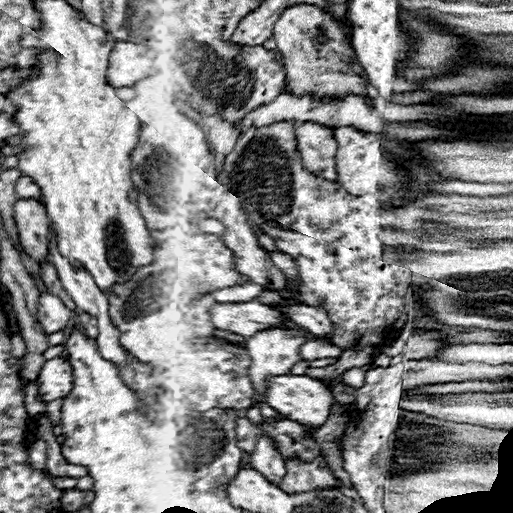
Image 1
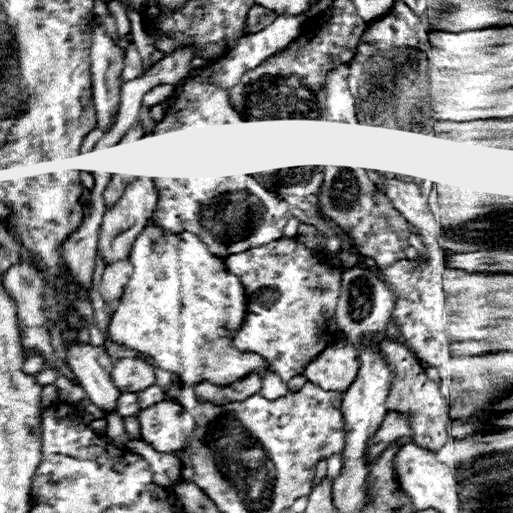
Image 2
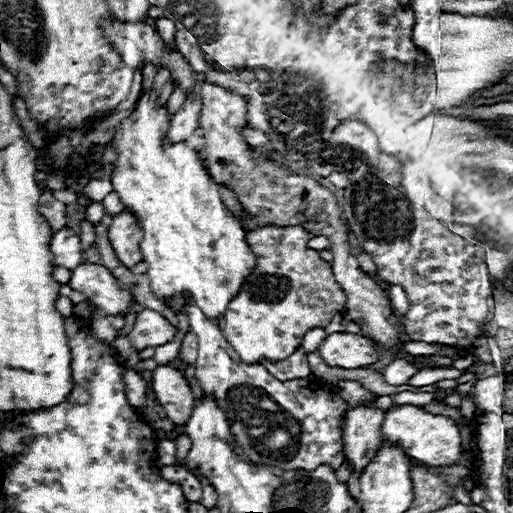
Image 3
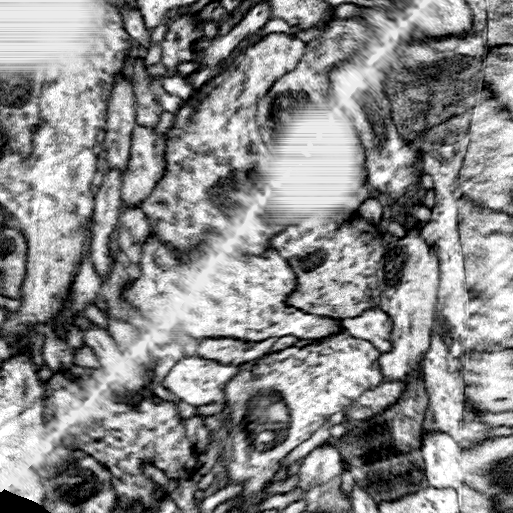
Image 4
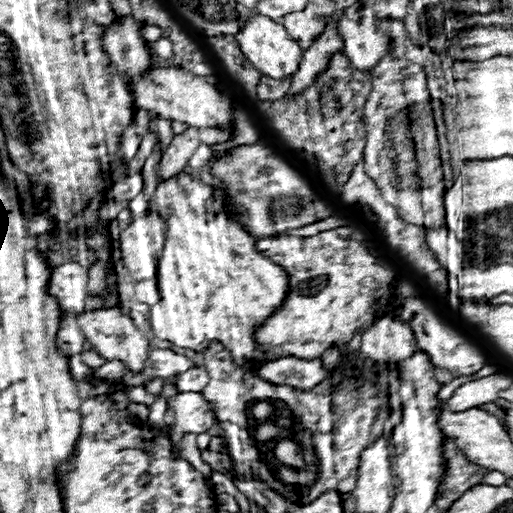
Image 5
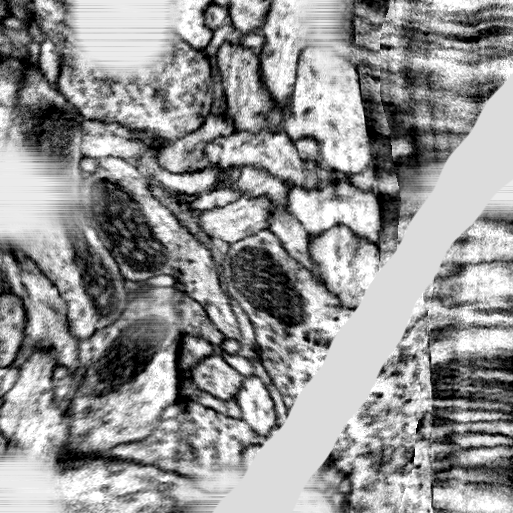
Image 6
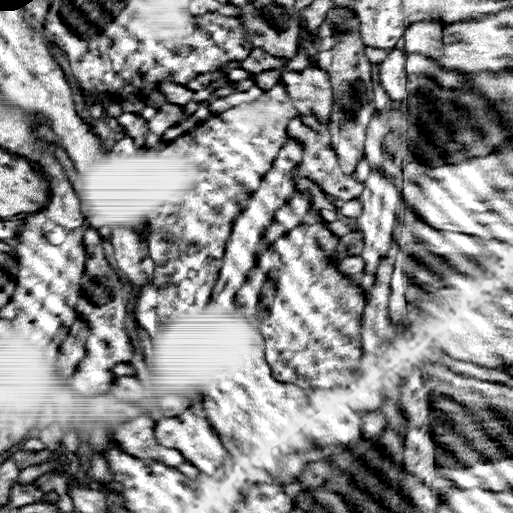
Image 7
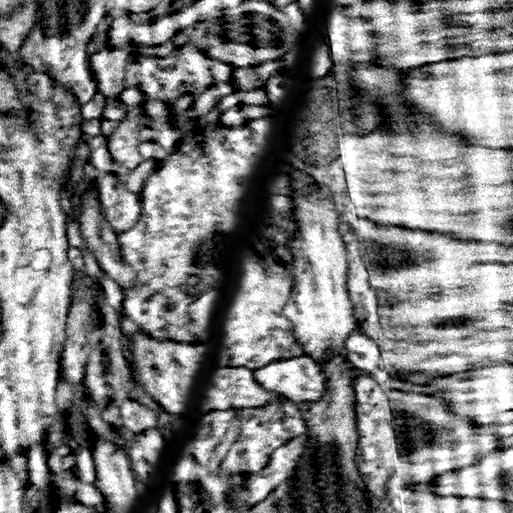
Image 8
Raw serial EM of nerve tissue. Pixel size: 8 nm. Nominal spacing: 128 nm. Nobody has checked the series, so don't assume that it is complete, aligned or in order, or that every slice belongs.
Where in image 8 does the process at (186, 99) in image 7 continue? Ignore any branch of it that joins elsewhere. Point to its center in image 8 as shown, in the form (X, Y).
(133, 98)

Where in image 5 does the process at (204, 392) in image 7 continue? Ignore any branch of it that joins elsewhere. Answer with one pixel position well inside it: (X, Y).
(217, 291)

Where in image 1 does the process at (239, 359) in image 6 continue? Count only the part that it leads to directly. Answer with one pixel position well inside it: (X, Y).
(313, 318)

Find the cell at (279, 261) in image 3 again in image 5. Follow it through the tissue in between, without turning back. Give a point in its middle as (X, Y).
(340, 290)

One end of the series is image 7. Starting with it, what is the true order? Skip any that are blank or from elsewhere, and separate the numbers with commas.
7, 8, 4, 2, 5, 3, 1, 6

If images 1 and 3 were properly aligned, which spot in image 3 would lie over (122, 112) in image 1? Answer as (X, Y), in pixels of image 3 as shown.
(178, 132)

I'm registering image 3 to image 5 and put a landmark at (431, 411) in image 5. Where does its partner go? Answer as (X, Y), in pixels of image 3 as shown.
(406, 419)

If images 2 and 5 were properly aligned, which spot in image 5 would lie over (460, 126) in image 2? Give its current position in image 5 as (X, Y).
(485, 166)

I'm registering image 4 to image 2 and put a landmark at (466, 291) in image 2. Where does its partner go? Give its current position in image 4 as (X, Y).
(489, 274)

